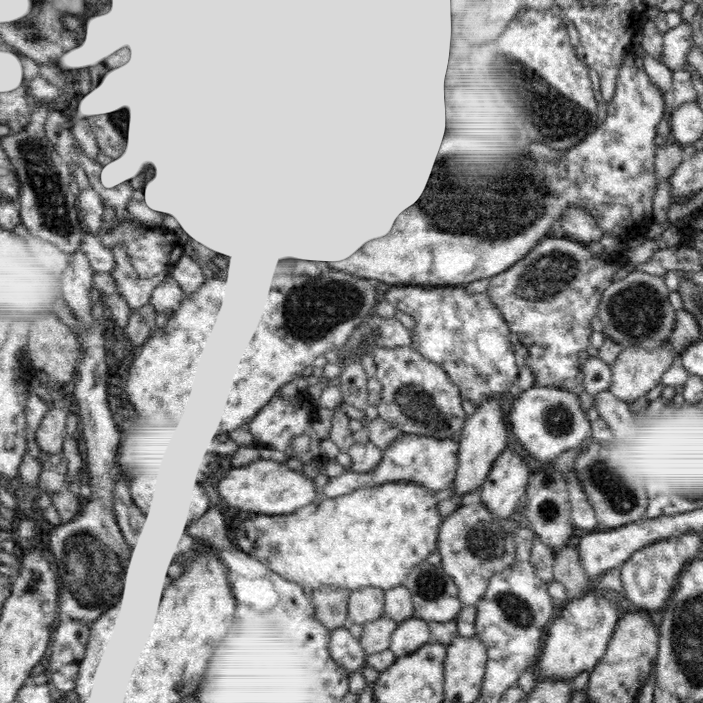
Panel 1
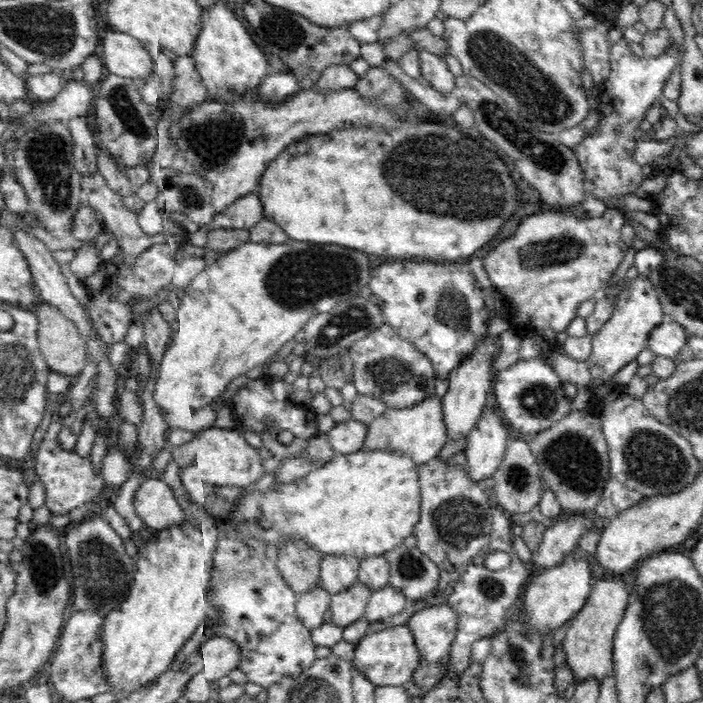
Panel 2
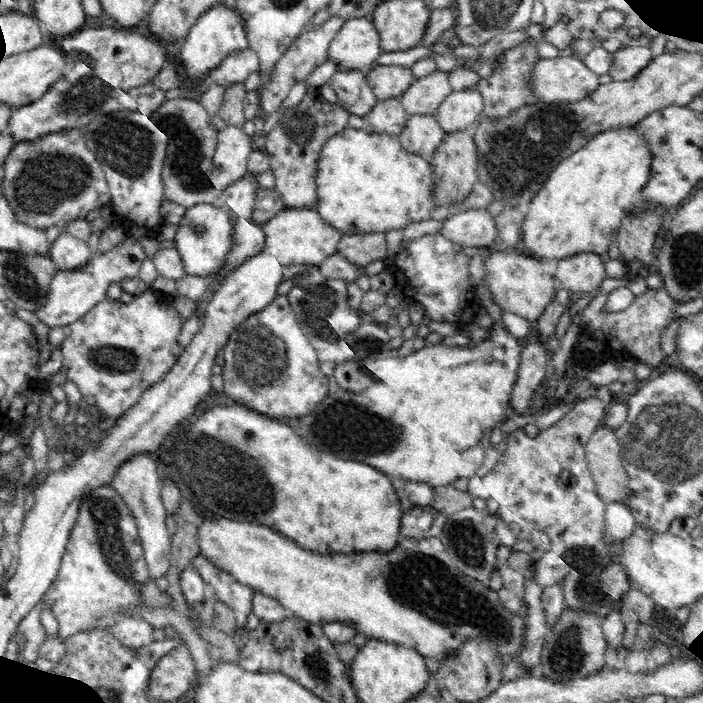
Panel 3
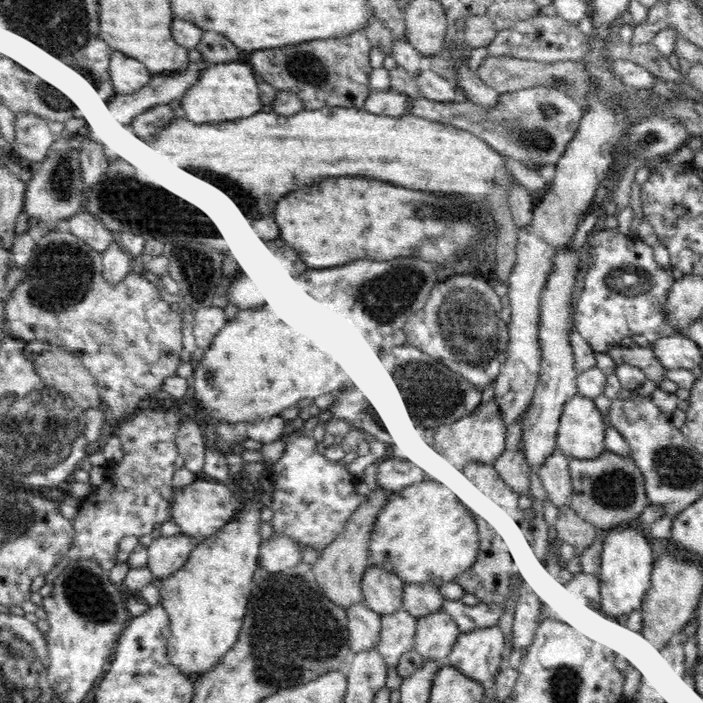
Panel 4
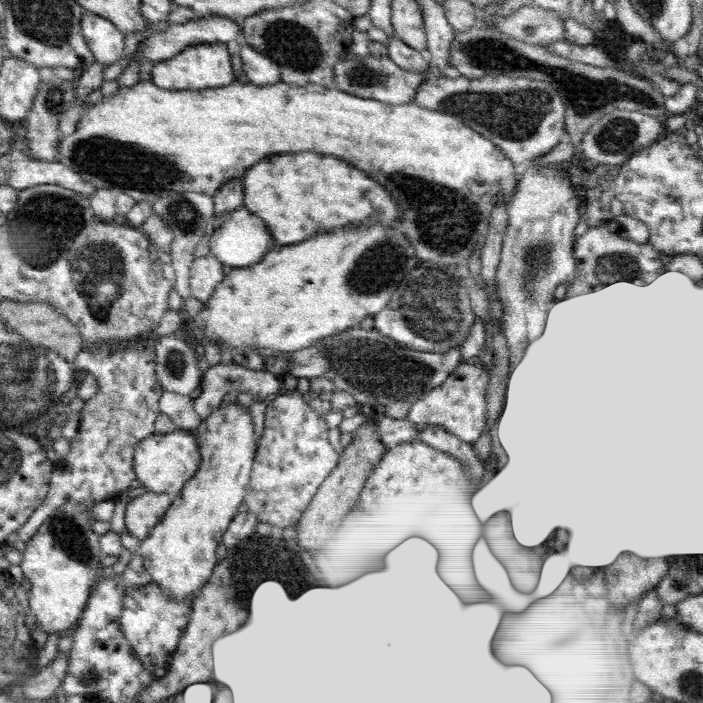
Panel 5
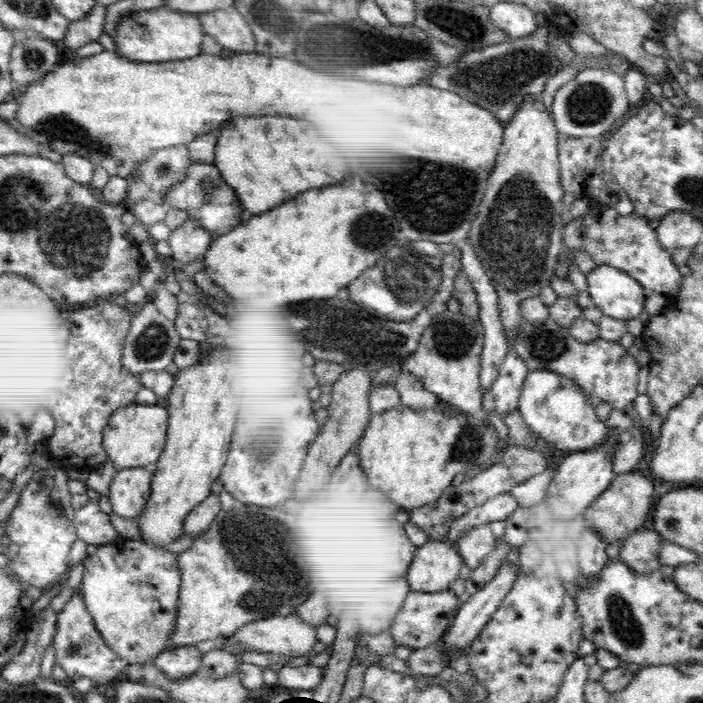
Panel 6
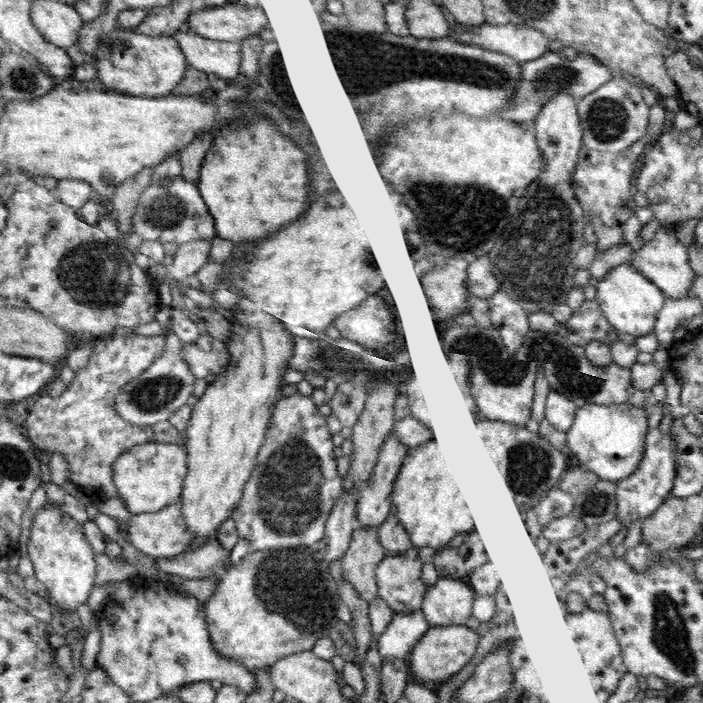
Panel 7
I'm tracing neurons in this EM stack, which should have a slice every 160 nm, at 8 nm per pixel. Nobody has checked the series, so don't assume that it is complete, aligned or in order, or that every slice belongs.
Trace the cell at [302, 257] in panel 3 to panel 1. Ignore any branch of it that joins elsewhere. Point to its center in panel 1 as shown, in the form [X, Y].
[431, 463]

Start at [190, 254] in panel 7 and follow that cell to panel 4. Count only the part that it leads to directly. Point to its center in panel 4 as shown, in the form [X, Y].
[209, 321]

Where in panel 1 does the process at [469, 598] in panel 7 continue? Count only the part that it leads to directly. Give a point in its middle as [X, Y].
[467, 655]

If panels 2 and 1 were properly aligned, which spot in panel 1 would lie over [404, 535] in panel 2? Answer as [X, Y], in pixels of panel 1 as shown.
[432, 556]

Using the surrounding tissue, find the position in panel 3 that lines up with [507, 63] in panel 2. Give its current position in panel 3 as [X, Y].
[117, 560]

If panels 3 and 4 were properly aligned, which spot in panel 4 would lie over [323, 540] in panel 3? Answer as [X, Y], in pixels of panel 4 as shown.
[348, 190]

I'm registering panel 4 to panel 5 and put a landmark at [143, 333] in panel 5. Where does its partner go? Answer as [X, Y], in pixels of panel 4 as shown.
[156, 379]

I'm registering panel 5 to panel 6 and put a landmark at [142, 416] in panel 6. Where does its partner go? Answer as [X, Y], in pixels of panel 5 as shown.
[162, 444]

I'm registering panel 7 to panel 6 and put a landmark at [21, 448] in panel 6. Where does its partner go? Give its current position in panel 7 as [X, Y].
[39, 487]

